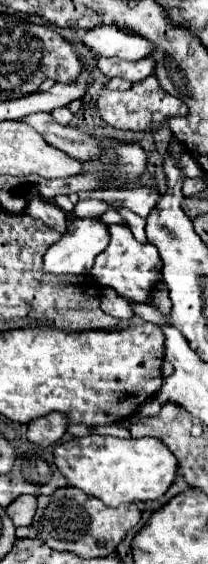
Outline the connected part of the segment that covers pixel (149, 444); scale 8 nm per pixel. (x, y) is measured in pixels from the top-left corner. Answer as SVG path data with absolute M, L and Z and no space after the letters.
M75 437L55 447L55 465L73 487L79 487L87 495L101 499L109 507L117 507L121 503L155 501L167 493L177 477L177 457L155 437Z

